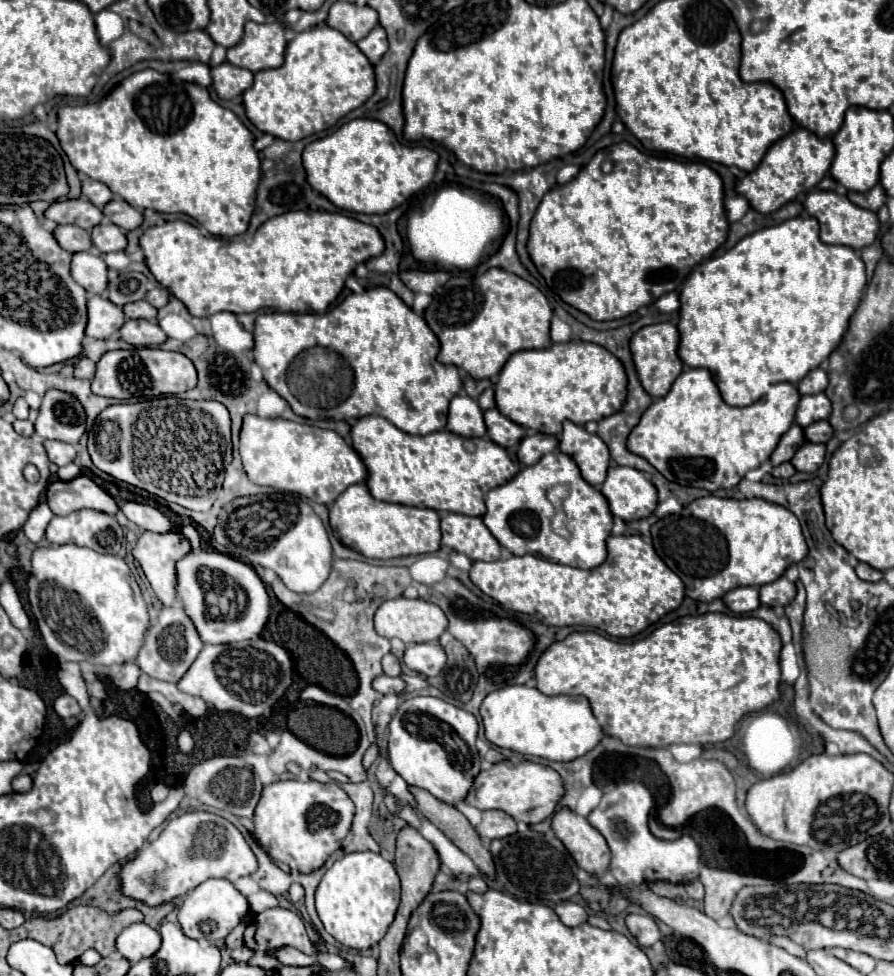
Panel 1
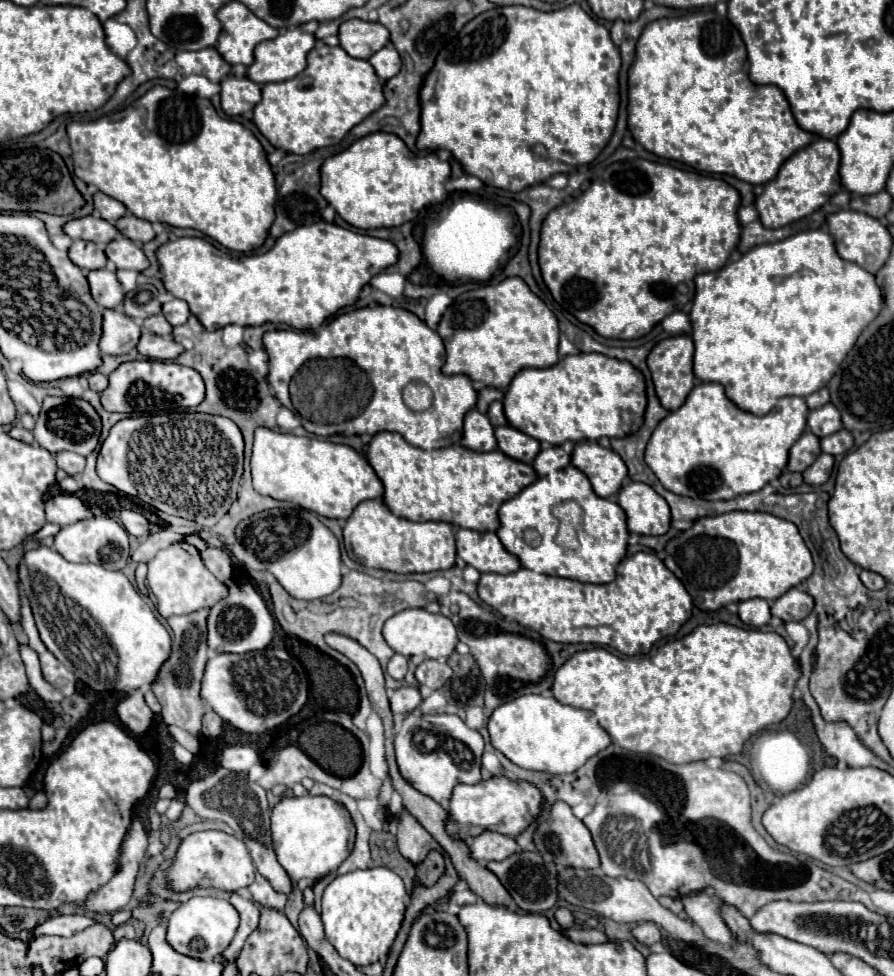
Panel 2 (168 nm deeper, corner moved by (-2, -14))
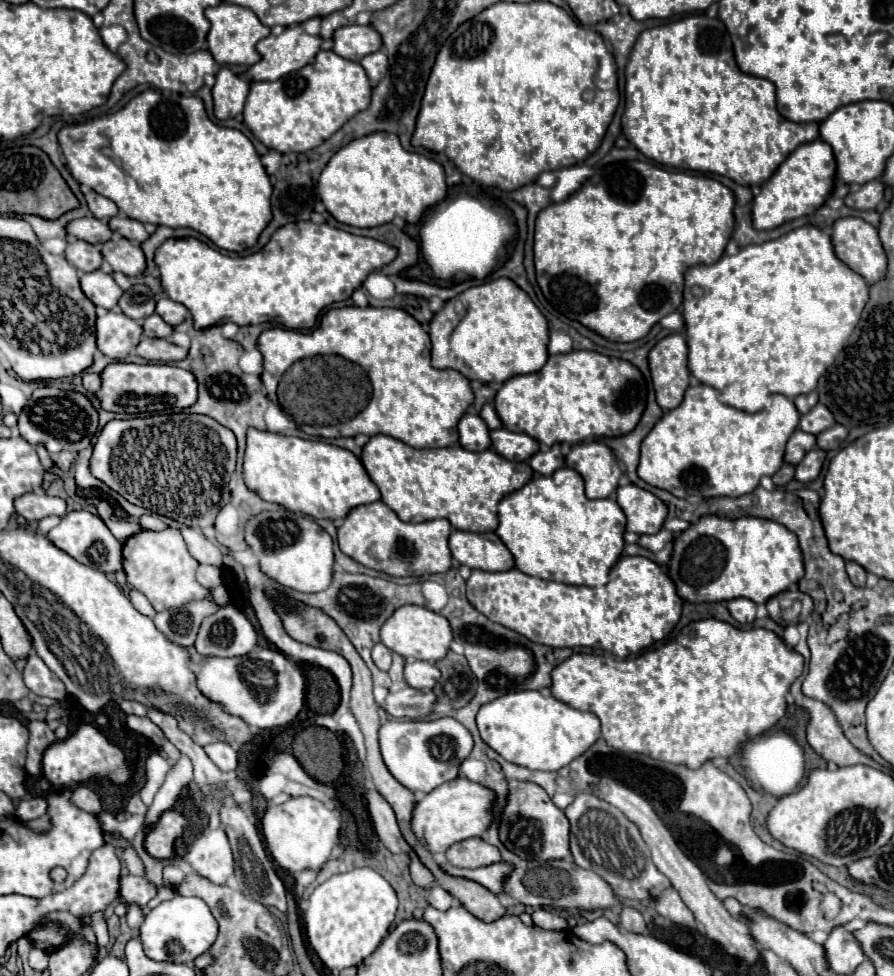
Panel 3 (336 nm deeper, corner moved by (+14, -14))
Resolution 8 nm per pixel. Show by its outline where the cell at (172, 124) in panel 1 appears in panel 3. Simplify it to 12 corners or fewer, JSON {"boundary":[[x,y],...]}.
{"boundary":[[198,96],[66,124],[70,174],[138,222],[256,244],[272,184]]}

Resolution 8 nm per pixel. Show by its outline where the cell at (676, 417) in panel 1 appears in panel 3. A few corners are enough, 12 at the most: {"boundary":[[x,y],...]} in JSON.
{"boundary":[[690,386],[640,446],[678,498],[742,496],[784,464],[794,402],[756,414]]}

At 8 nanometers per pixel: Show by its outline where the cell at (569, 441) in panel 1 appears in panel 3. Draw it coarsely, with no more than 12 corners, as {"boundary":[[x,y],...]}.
{"boundary":[[602,442],[572,446],[566,466],[588,498],[608,498],[622,476]]}

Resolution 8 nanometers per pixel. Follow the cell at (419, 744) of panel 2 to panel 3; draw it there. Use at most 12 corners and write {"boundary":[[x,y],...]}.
{"boundary":[[454,718],[388,720],[380,750],[392,776],[428,794],[472,750]]}

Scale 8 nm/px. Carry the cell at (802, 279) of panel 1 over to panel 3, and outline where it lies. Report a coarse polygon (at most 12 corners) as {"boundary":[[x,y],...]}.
{"boundary":[[802,226],[684,274],[688,370],[812,392],[868,300]]}

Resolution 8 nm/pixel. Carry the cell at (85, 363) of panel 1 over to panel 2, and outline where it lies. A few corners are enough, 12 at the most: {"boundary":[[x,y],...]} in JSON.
{"boundary":[[92,372],[90,388],[102,392],[108,386],[108,376]]}

